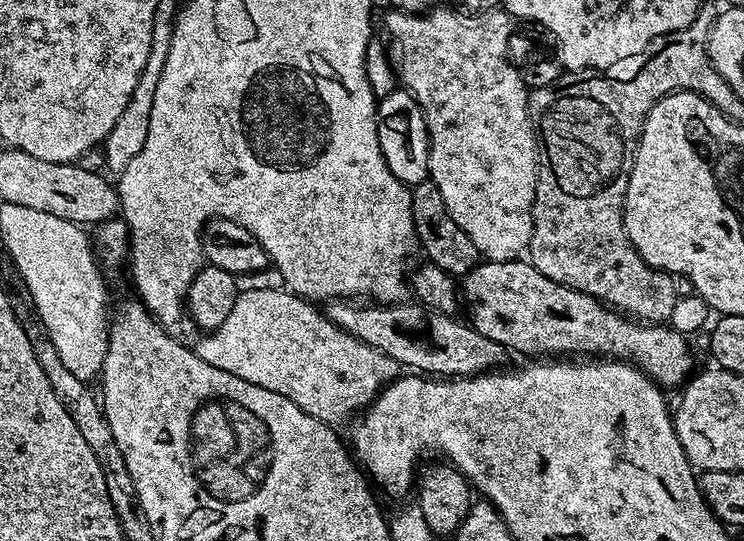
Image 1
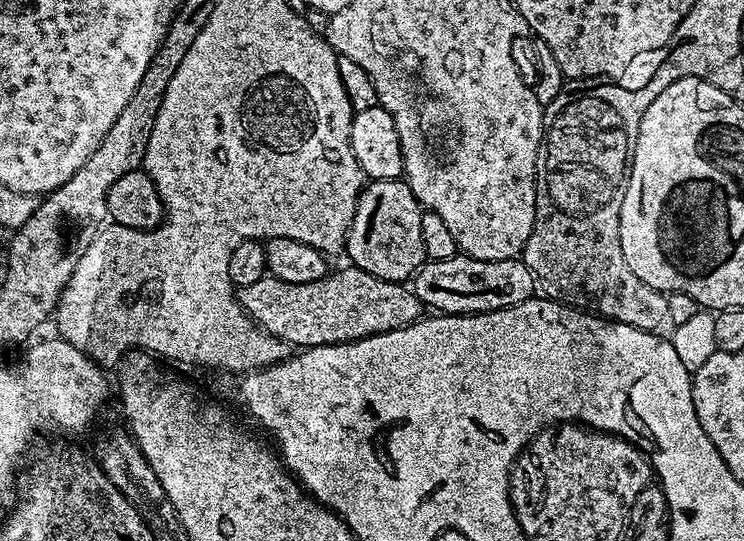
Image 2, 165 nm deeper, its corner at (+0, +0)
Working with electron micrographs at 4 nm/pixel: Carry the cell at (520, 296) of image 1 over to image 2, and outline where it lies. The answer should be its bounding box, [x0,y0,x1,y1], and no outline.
[410,254,534,316]

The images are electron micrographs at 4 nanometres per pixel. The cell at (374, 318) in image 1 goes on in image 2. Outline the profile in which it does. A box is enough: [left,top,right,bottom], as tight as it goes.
[238,266,422,349]

